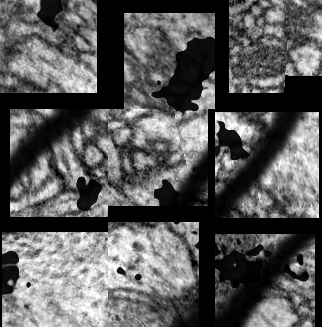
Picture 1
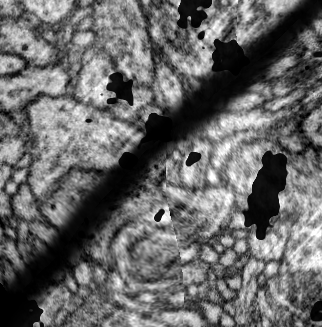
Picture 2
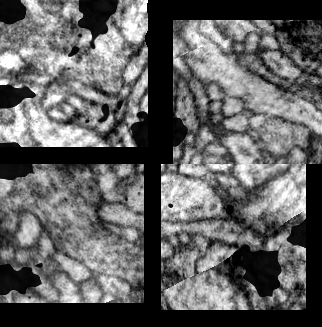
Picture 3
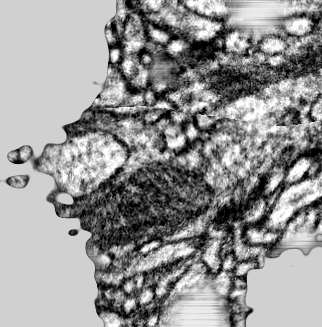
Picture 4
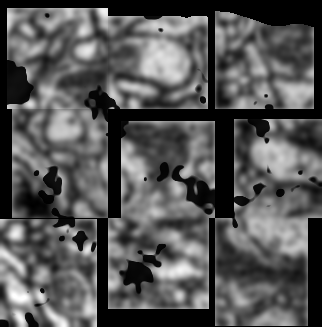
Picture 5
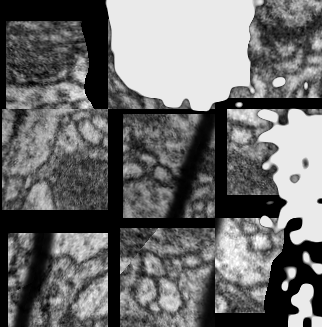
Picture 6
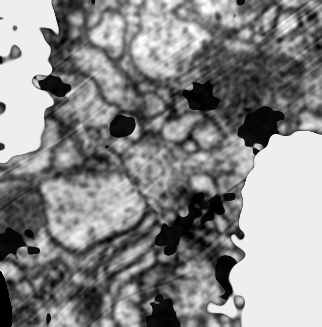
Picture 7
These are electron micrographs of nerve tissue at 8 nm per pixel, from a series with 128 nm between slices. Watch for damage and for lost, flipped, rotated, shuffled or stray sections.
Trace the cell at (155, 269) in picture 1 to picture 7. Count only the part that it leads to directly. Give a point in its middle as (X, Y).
(90, 207)

